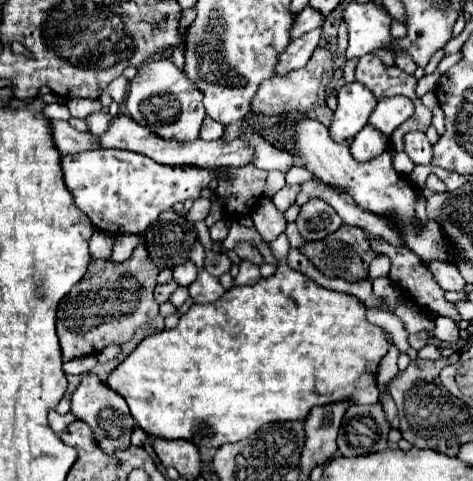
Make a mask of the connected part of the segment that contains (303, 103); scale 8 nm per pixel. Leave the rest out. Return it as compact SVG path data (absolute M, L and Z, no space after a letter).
M318 46L310 58L310 62L304 68L294 70L292 74L286 74L284 78L272 76L260 84L254 104L252 104L252 114L258 114L258 112L284 114L286 118L292 118L296 122L304 116L310 116L310 110L314 110L318 106L318 122L322 122L324 126L330 126L332 110L326 106L326 92L324 90L328 88L332 76L334 76L334 54L328 48Z

